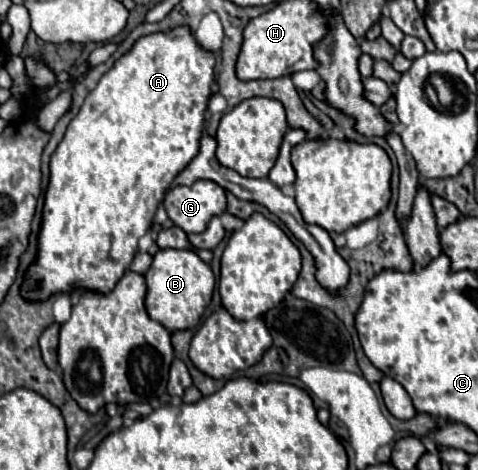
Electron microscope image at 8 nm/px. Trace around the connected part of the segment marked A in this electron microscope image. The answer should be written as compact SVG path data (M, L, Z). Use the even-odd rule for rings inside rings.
M175 26L169 32L153 32L139 38L135 46L103 74L95 90L85 98L79 114L69 122L65 138L51 156L51 178L39 232L39 256L21 286L21 294L27 300L45 300L53 292L69 292L73 288L113 290L131 266L137 240L149 230L165 190L199 152L217 60L219 56L215 52L199 46L189 26Z

